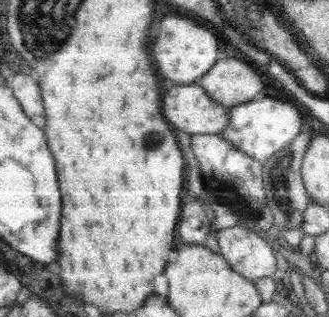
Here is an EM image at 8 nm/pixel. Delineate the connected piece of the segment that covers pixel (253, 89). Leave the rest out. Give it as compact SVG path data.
M222 57L206 76L195 83L203 86L215 101L231 108L263 94L263 77L245 61Z

